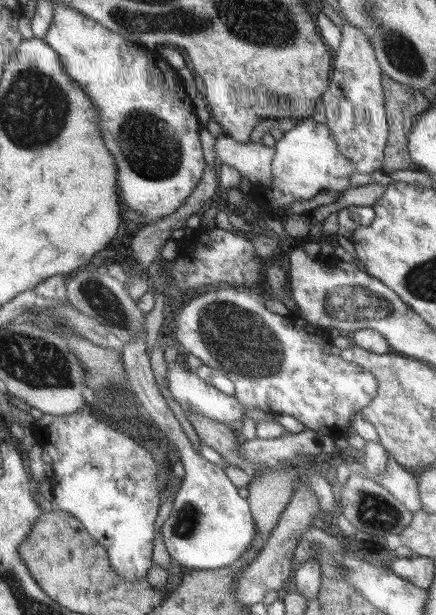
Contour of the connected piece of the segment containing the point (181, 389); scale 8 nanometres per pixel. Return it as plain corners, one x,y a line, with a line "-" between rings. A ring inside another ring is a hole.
171,362
167,364
167,368
169,371
167,371
167,375
165,376
165,380
167,380
165,388
169,388
171,396
179,402
179,406
181,406
186,413
193,412
193,414
203,414
203,416
207,416
207,418
213,418
213,420
217,420
217,422
234,427
239,426
241,421
245,418
244,407
237,397
229,396
225,394
224,391
217,390
217,387
206,383
197,374
189,372
187,366
181,366
181,364
177,364
177,362

